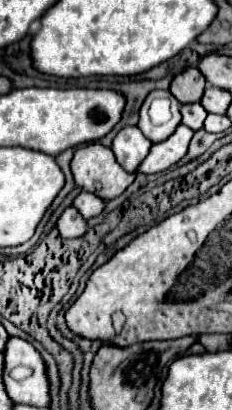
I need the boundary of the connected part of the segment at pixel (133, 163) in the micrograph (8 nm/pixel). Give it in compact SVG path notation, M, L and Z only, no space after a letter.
M125 126L113 140L111 150L115 152L119 164L127 172L137 172L139 164L145 160L145 156L151 150L151 142L139 132L137 126Z

